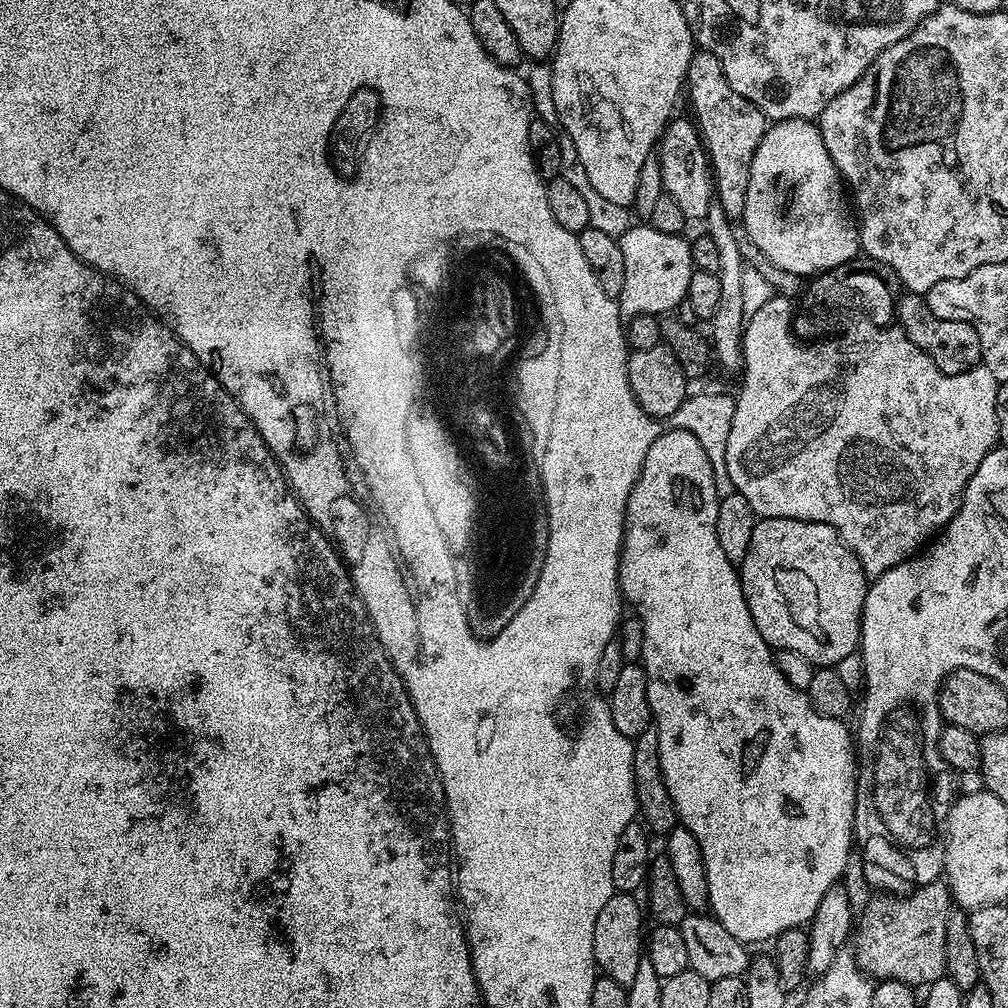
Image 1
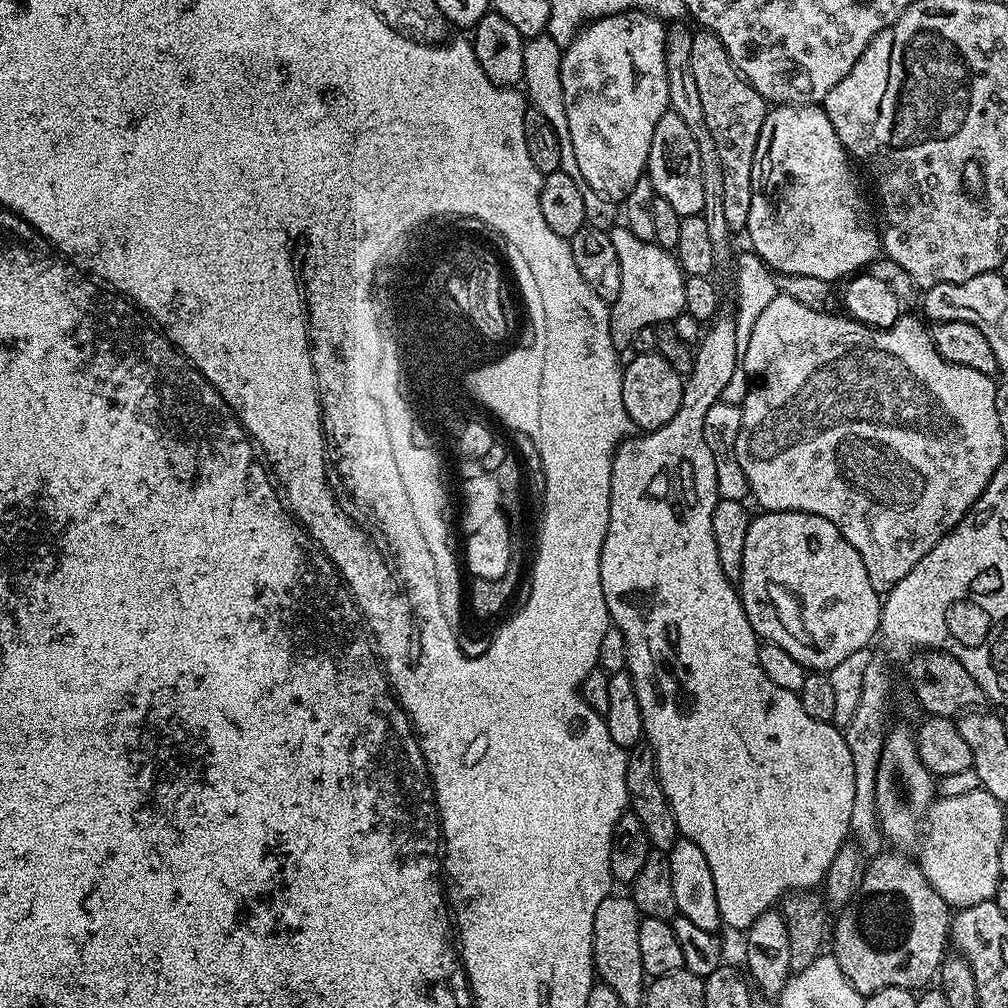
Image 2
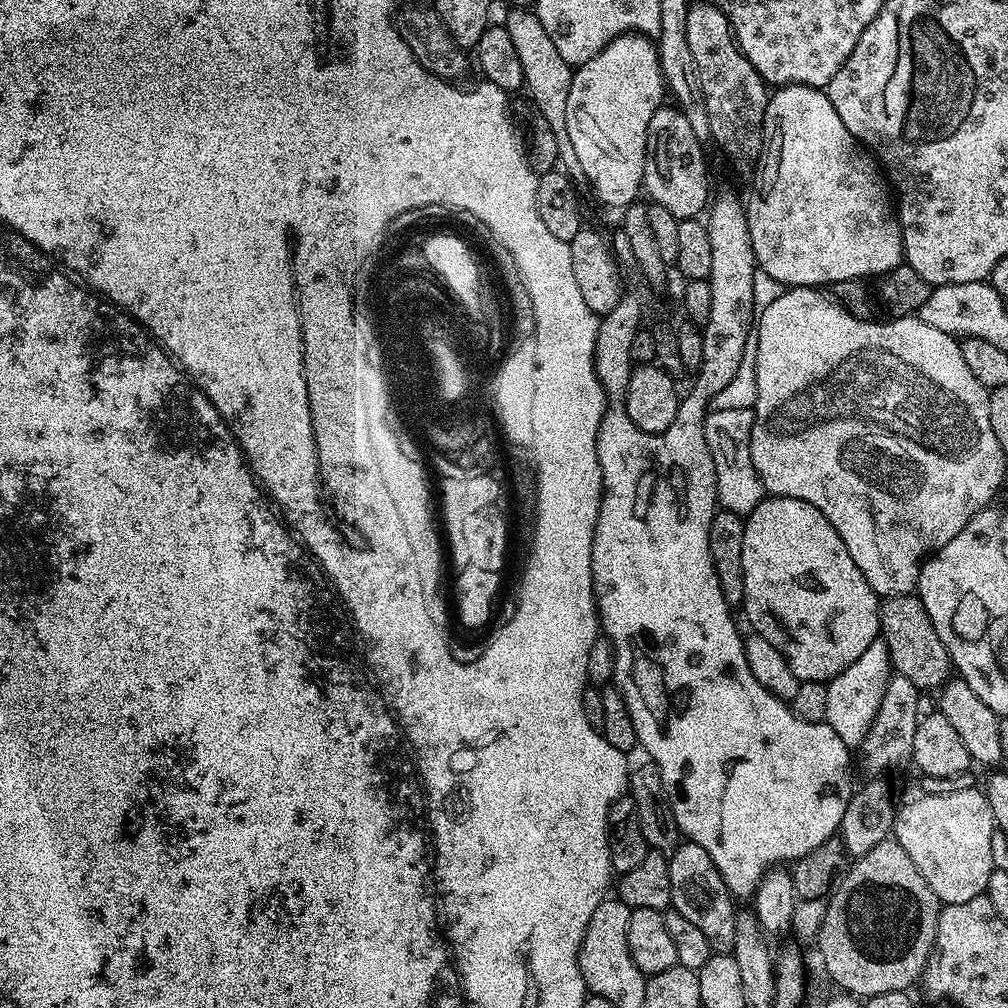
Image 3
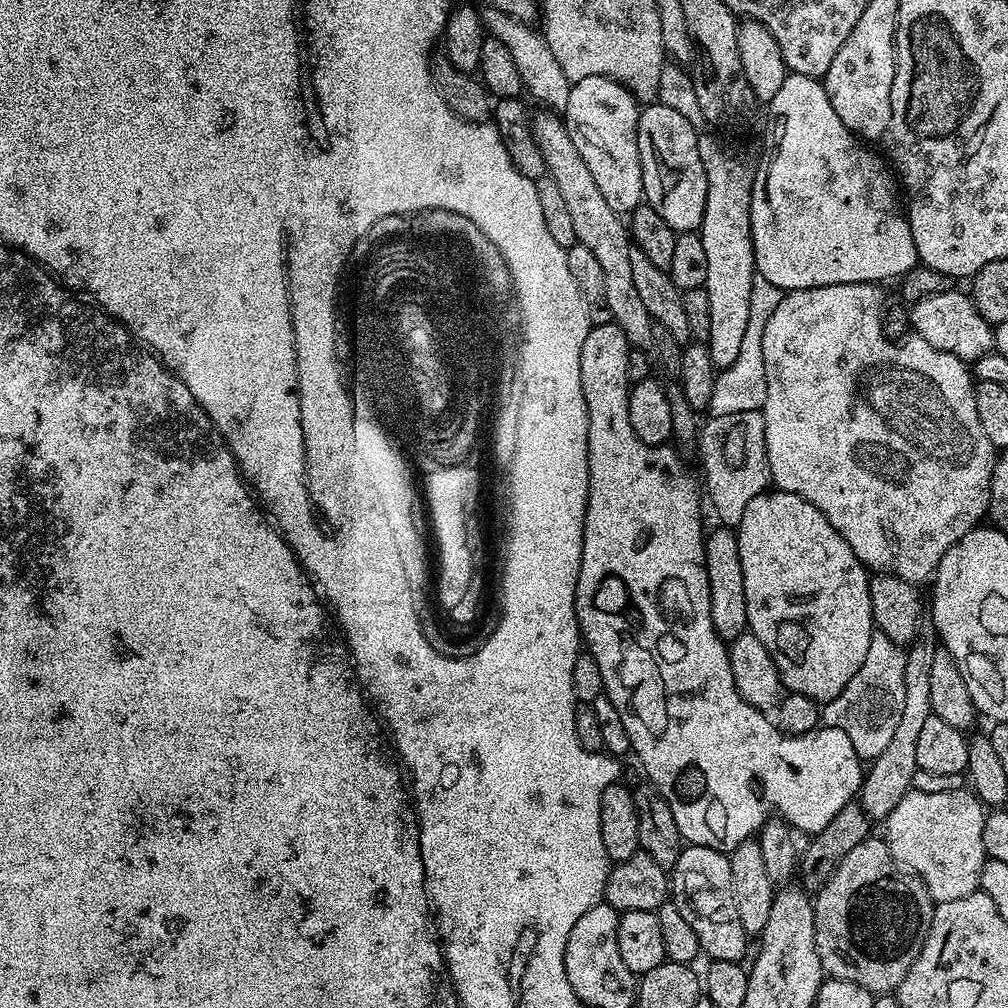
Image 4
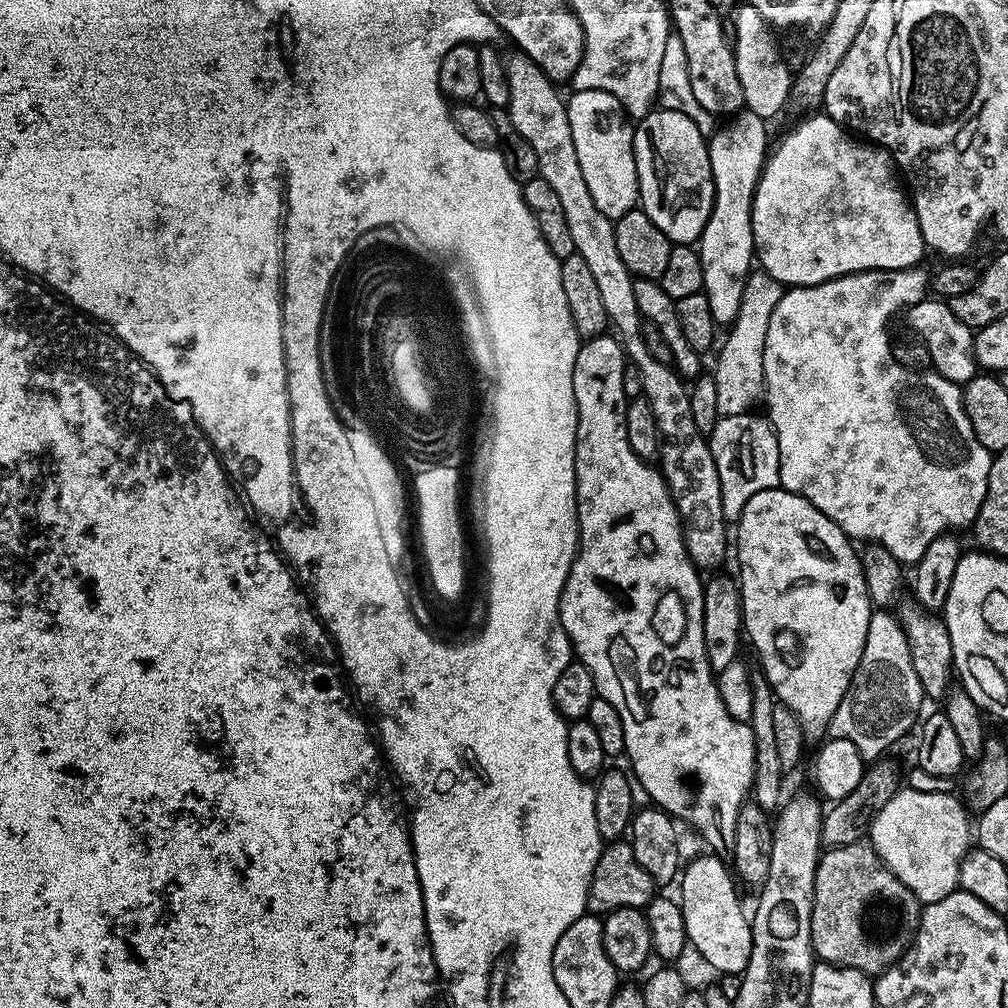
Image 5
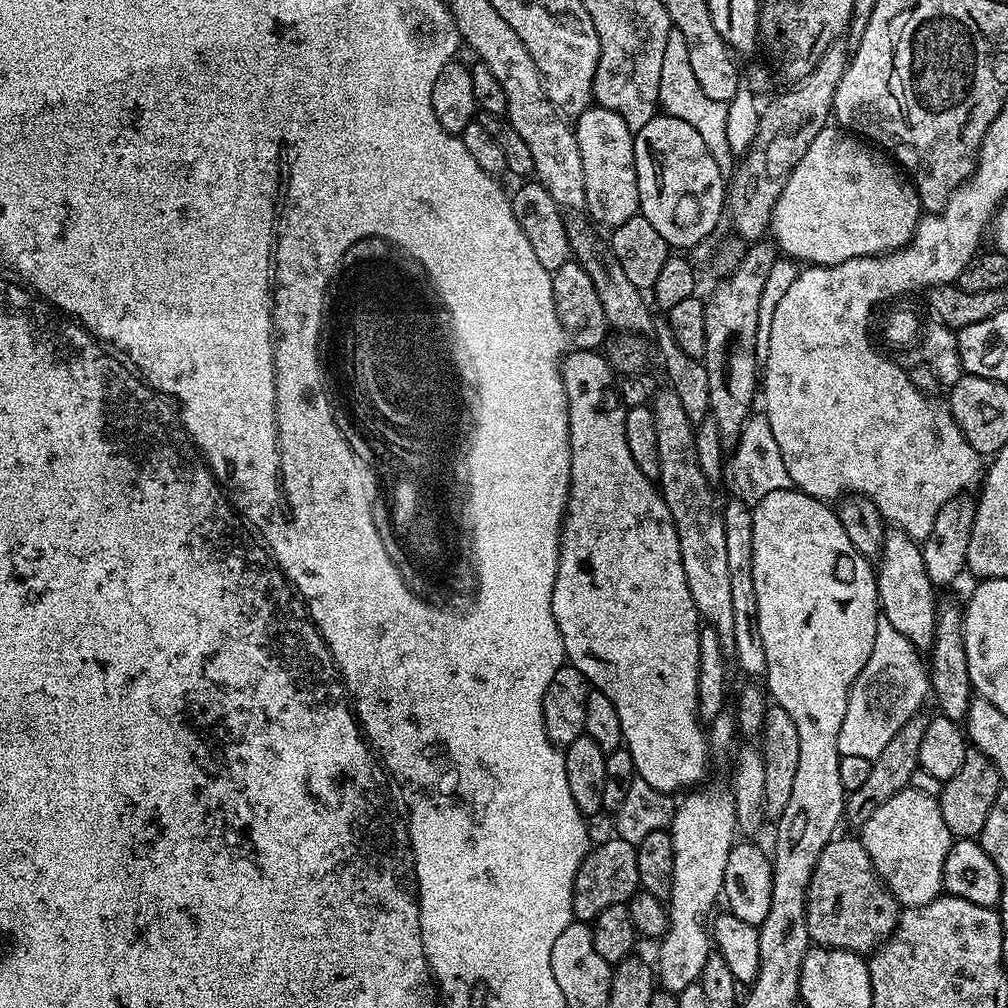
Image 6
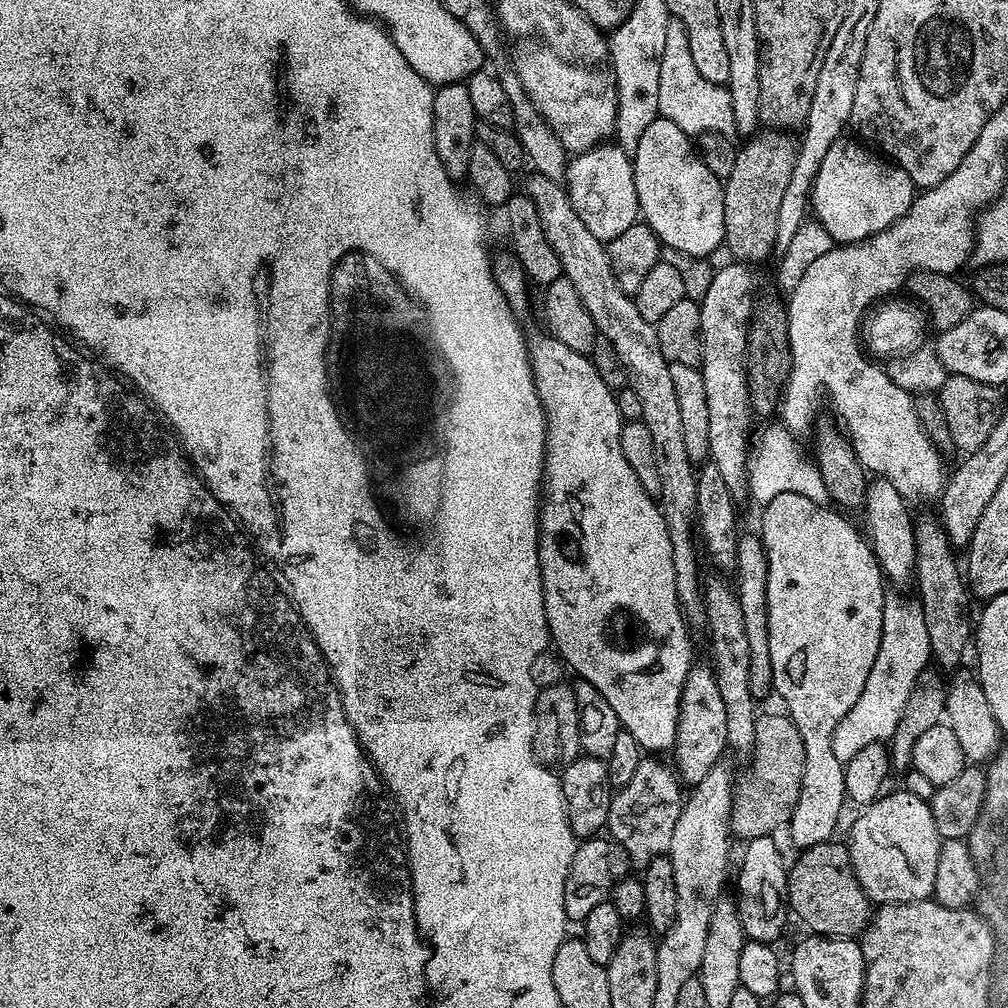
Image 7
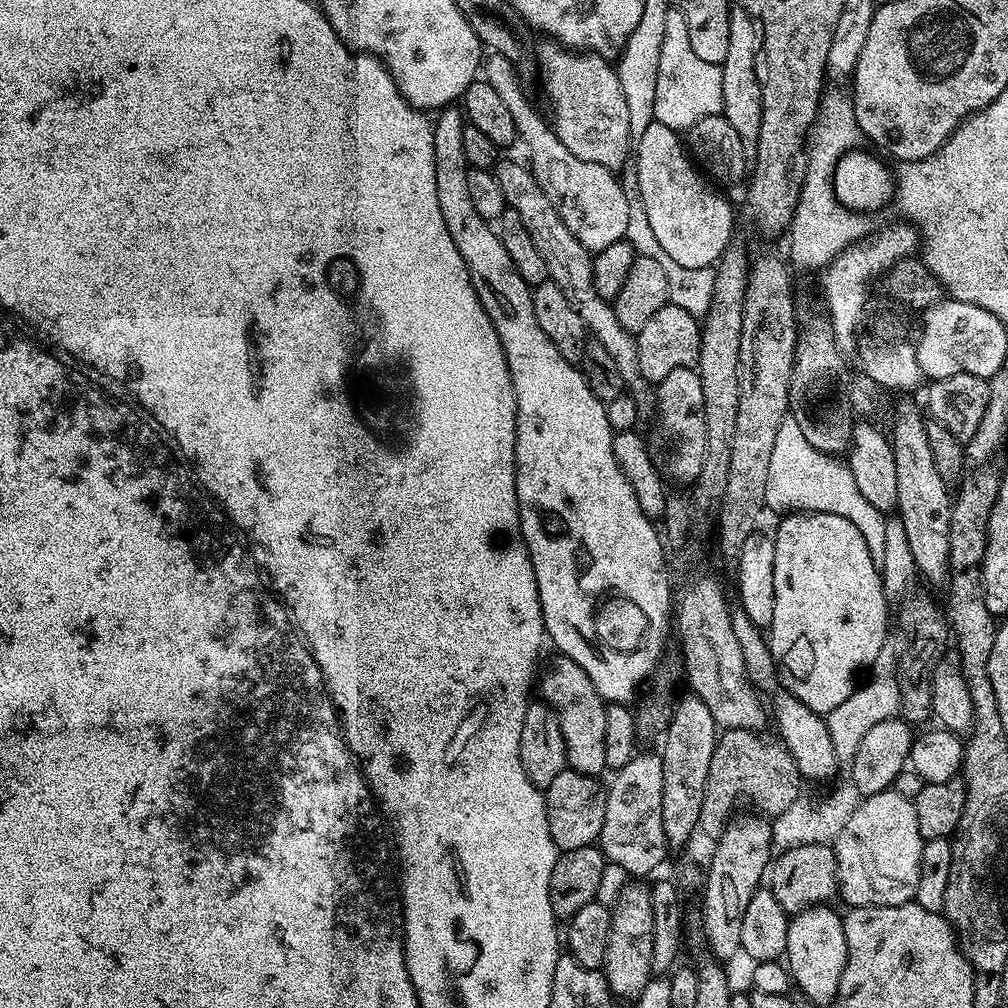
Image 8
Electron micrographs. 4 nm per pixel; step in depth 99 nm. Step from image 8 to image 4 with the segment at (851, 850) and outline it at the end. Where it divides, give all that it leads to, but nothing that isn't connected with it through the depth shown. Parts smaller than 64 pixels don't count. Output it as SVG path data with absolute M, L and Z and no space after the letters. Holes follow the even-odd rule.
M910 790L902 798L902 802L894 806L894 810L883 825L885 828L882 836L888 841L888 849L897 865L903 866L909 873L916 872L912 874L915 874L928 887L928 893L933 901L954 902L954 898L966 898L979 889L980 871L986 859L982 842L985 815L985 805L971 790L942 794L922 794Z

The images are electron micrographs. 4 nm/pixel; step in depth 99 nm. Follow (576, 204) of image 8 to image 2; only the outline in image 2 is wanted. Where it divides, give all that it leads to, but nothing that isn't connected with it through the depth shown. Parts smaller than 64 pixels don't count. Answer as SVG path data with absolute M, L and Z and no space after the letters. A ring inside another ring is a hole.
M639 10L619 12L585 23L571 44L563 49L562 93L578 167L599 196L615 202L623 201L634 190L634 182L645 175L650 142L654 142L654 126L670 108L664 61L665 31L665 25L655 15Z

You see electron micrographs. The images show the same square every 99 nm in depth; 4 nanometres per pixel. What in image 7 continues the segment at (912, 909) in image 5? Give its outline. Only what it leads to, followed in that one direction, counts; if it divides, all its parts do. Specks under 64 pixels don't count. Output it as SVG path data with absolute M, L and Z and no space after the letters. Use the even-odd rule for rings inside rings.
M825 842L803 849L796 861L791 861L787 869L786 904L791 915L797 916L808 927L809 933L833 938L856 938L863 933L870 919L870 901L862 886L856 881L856 875L850 862L847 843Z

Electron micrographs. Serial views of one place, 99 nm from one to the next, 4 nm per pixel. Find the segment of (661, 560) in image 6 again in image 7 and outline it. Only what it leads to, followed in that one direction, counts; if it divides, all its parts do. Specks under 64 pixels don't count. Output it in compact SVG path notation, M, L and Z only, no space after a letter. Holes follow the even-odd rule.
M543 334L530 344L530 359L532 361L532 377L538 390L538 398L544 407L544 420L548 423L548 433L544 443L544 479L542 481L542 503L540 506L540 569L542 570L542 586L544 587L544 605L546 606L546 622L548 623L548 635L551 643L556 644L560 656L573 668L579 679L590 682L606 702L610 702L610 710L618 718L621 729L629 732L638 742L641 749L648 754L660 754L673 747L676 742L676 723L680 713L680 699L682 698L682 682L686 682L686 674L692 669L694 657L692 657L692 640L688 637L689 621L680 607L676 579L674 578L674 558L670 546L670 530L666 526L664 511L659 503L642 490L642 482L638 482L638 474L634 474L634 466L622 458L622 442L620 441L620 425L622 419L616 401L616 392L606 382L602 382L602 374L592 365L591 359L585 353L578 350L570 350L563 342L558 342L551 334ZM619 612L625 612L633 616L640 623L644 631L644 637L640 644L633 648L619 648L612 641L612 632L608 627L612 619Z

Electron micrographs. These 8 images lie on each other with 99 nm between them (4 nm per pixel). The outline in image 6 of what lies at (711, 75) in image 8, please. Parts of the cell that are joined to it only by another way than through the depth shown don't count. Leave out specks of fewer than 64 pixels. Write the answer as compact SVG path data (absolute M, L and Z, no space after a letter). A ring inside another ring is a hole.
M673 27L668 31L666 50L662 53L662 78L658 81L658 98L660 108L667 115L682 118L682 122L690 122L690 126L698 130L702 142L706 142L706 150L710 150L714 162L718 162L720 171L731 173L734 168L734 156L728 151L726 142L728 105L714 102L714 98L710 98L702 91L702 86L698 86L698 78L690 66L690 54L686 50L686 38L682 38L680 31Z

